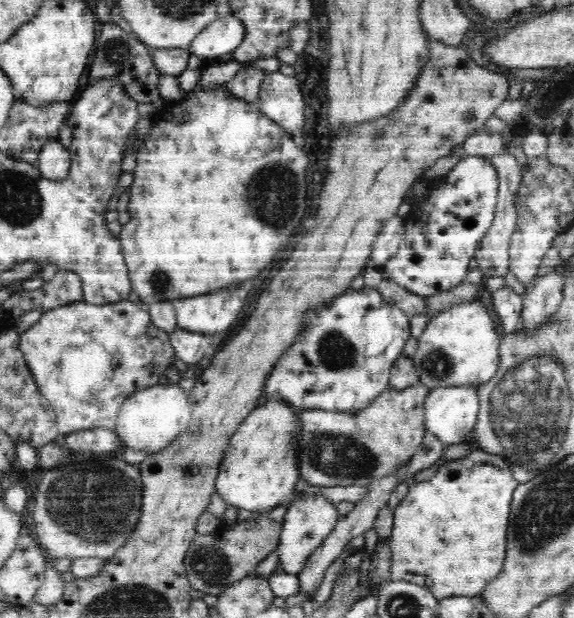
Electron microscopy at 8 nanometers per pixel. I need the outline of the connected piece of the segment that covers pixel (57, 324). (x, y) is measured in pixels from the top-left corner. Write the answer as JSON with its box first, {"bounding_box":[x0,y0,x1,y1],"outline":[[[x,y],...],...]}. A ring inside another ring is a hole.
{"bounding_box":[19,300,175,435],"outline":[[[141,300],[137,303],[108,303],[106,306],[85,301],[70,303],[70,306],[56,307],[44,313],[36,324],[19,335],[19,349],[40,394],[54,410],[57,431],[69,435],[74,431],[98,428],[114,430],[122,403],[138,391],[158,386],[160,375],[169,376],[174,370],[175,350],[166,331],[152,324],[149,307],[150,304]],[[92,343],[100,343],[110,359],[102,359],[100,367],[98,361],[92,361],[86,369],[88,373],[82,373],[78,379],[72,377],[72,367],[66,367],[66,359],[62,361],[60,351],[80,349]]]}

